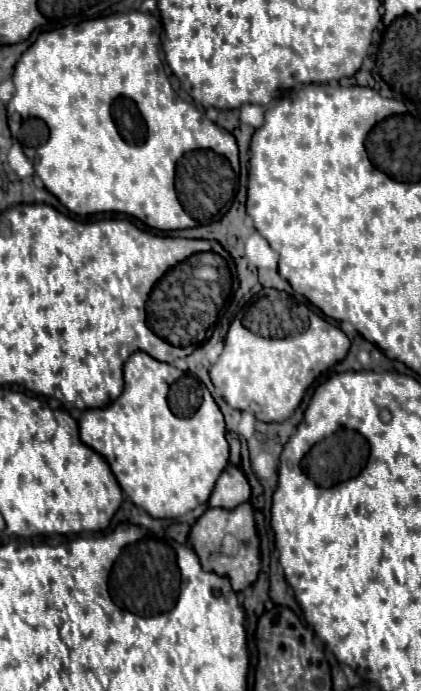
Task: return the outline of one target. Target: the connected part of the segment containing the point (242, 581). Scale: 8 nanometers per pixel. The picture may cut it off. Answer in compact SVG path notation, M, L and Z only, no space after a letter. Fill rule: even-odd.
M244 502L232 510L226 508L208 508L192 526L190 532L190 540L194 550L200 556L202 568L204 570L212 570L220 576L228 576L232 582L232 588L236 592L248 588L250 584L254 584L254 580L258 578L260 572L260 540L256 534L256 524L254 524L254 510L250 502ZM232 538L232 546L236 548L234 554L224 552L224 540Z

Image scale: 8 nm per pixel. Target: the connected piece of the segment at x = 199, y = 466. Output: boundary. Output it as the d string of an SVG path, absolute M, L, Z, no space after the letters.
M134 352L124 364L124 392L108 408L84 410L80 418L82 442L108 460L120 488L138 508L144 508L152 518L178 518L206 502L210 498L212 486L216 484L216 478L228 464L226 426L218 404L214 402L208 388L190 374L188 384L184 382L184 386L174 392L172 388L180 384L180 376L184 378L186 374L166 362L154 360L146 352Z

